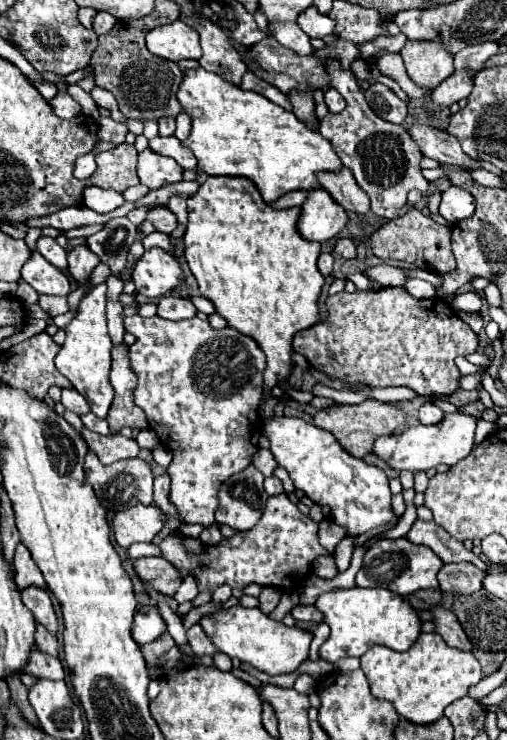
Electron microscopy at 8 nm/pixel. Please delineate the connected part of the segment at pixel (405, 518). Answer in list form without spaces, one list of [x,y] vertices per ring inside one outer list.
[[[414,489],[402,491],[402,495],[404,495],[404,501],[406,501],[406,511],[404,512],[394,529],[388,530],[385,533],[377,535],[366,541],[366,550],[370,548],[370,545],[376,543],[378,539],[398,539],[400,537],[404,537],[408,533],[414,521],[417,519],[416,505],[414,505],[415,494],[416,492]]]

